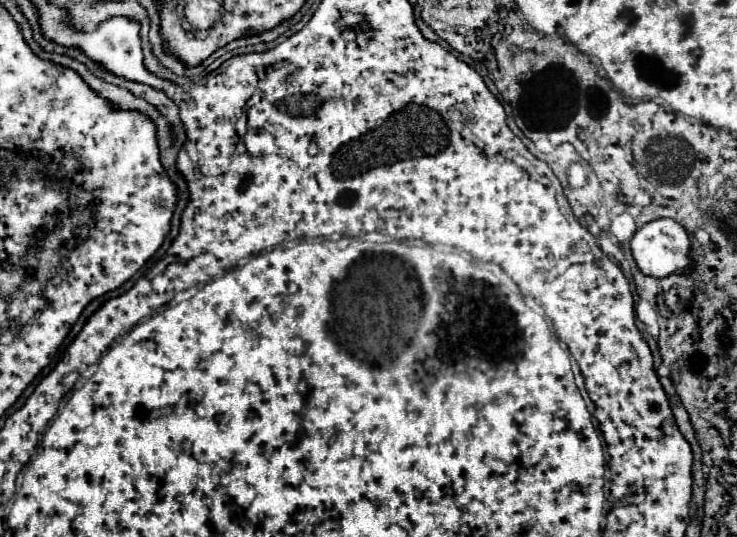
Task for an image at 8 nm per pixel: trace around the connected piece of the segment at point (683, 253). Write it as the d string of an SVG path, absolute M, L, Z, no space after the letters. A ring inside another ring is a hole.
M654 219L640 227L632 241L630 241L632 257L638 265L638 269L648 275L648 277L668 277L674 273L692 273L694 271L694 259L688 255L690 253L690 235L686 229L674 221L674 219Z

